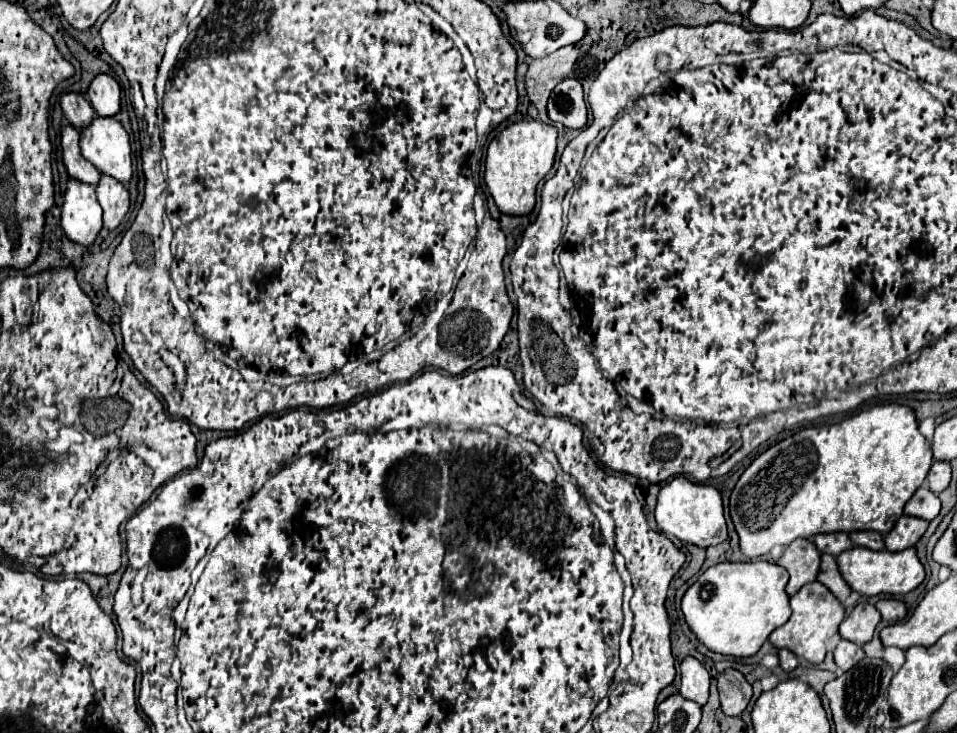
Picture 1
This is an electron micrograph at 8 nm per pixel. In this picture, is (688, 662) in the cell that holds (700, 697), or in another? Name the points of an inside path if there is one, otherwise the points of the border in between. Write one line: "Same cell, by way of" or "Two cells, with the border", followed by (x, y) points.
Same cell, by way of (690, 680)

